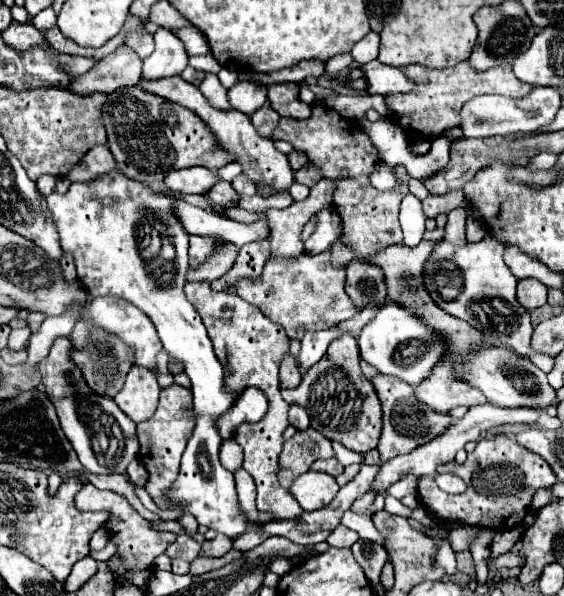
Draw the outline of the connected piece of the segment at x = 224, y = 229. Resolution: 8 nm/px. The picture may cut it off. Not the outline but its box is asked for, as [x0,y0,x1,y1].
[173,203,269,247]

